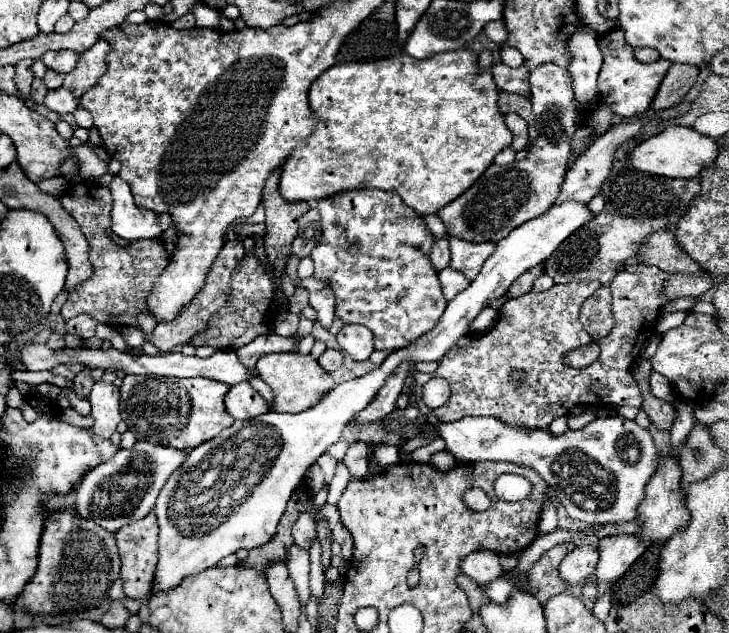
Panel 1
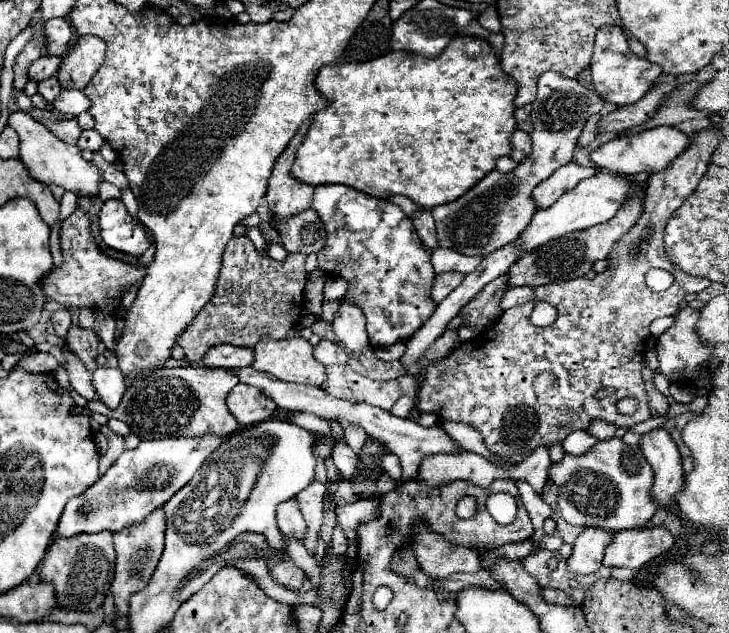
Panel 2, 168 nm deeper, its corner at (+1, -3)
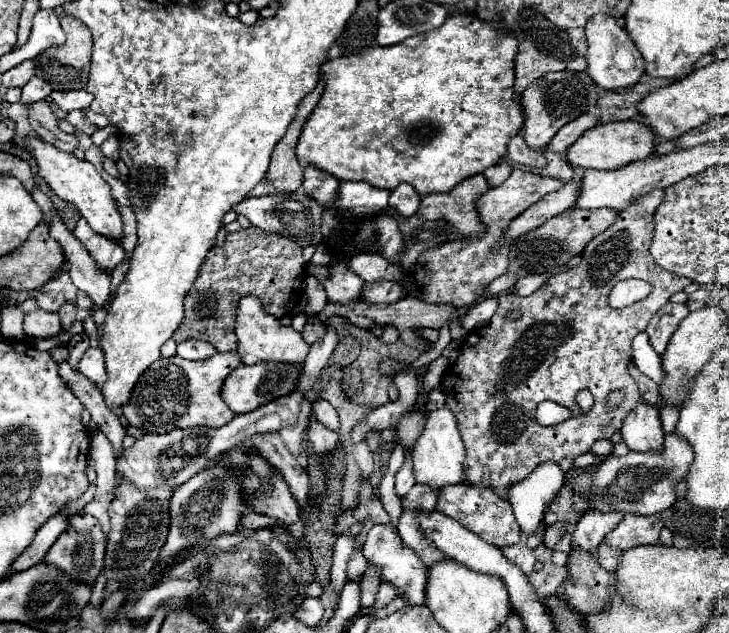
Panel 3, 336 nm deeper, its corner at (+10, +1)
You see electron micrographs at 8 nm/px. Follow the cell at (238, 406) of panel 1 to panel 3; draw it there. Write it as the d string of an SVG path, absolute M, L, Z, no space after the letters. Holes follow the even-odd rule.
M256 362L252 366L240 364L224 380L222 400L236 414L246 414L246 412L252 412L252 410L276 400L276 398L292 394L298 386L300 376L302 376L302 364L284 364L284 362Z

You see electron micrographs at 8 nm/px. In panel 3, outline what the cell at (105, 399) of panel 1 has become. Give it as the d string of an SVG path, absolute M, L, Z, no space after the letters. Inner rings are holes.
M96 346L96 348L88 348L80 360L80 372L90 378L96 386L102 386L102 382L106 380L106 370L104 370L104 352Z

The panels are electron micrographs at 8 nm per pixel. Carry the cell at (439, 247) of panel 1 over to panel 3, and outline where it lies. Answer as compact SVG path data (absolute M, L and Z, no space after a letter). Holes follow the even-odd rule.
M398 184L390 192L390 206L396 208L400 214L406 214L406 218L410 218L410 214L418 210L418 204L420 204L420 194L410 184Z

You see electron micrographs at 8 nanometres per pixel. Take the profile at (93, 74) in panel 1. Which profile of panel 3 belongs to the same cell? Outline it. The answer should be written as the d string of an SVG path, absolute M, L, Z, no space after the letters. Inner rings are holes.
M62 8L54 10L56 16L60 18L60 26L66 34L66 42L62 46L52 46L38 54L34 58L36 62L36 76L50 82L54 90L76 90L76 88L86 88L88 74L90 74L90 56L92 56L92 34L86 24L76 20L74 16L68 16Z

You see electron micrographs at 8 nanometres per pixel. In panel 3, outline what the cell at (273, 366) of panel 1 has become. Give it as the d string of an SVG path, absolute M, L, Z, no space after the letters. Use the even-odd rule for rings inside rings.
M244 296L238 302L234 332L236 332L236 338L238 338L238 352L240 352L244 364L254 364L254 362L260 362L260 360L302 364L306 354L308 354L308 348L310 348L304 342L300 332L296 332L292 326L284 326L278 318L270 316L256 296Z

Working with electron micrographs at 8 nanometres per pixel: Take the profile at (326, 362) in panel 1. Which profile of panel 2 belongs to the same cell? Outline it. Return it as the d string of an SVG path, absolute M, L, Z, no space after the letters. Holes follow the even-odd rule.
M321 340L321 342L313 348L313 354L315 354L315 358L317 358L323 366L347 364L347 360L349 360L347 352L345 352L339 344L329 342L329 340Z

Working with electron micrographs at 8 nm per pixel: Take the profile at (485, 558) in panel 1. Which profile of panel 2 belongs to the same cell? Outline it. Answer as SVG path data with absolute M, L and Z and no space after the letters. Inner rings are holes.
M419 528L413 542L413 552L427 576L447 578L455 572L479 572L481 558L475 550L463 546L451 546L441 534Z

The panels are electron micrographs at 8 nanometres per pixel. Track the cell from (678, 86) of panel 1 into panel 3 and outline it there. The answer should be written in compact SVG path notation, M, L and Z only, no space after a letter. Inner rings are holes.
M580 116L574 122L568 122L566 126L562 126L562 130L558 130L558 134L548 142L546 150L548 152L564 152L566 148L570 148L588 128L596 126L596 118L592 116Z

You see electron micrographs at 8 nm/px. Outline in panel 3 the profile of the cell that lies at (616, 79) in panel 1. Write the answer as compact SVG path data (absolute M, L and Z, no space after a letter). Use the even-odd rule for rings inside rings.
M596 14L586 24L586 38L588 38L588 74L594 82L606 90L620 90L632 86L644 74L644 58L630 40L626 28L610 14Z

